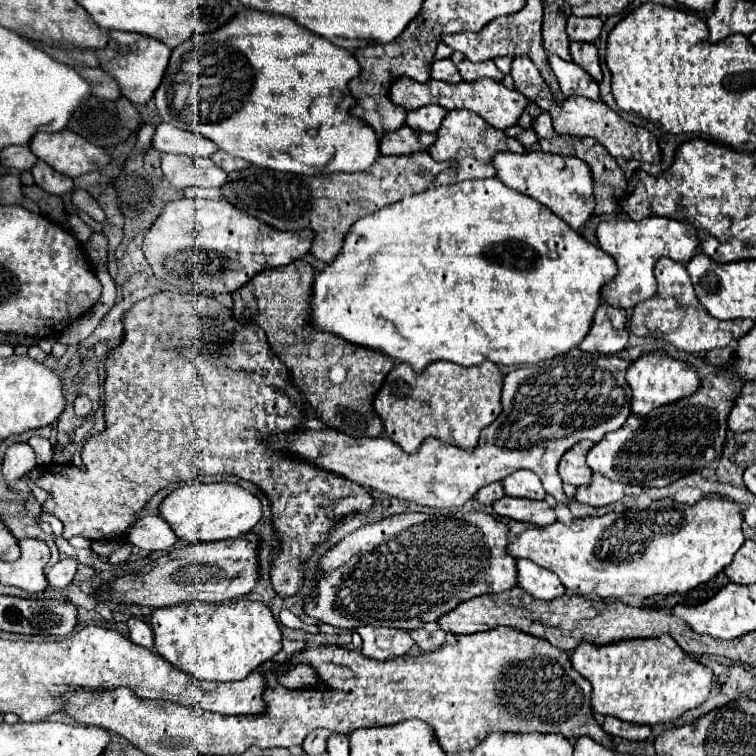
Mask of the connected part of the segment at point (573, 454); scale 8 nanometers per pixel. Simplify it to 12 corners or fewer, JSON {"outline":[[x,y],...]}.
{"outline":[[581,440],[559,462],[563,482],[585,486],[593,472],[585,456],[593,442]]}

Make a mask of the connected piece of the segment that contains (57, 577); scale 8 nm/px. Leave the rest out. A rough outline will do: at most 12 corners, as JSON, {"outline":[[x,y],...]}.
{"outline":[[75,558],[59,560],[47,572],[49,586],[65,588],[77,570]]}

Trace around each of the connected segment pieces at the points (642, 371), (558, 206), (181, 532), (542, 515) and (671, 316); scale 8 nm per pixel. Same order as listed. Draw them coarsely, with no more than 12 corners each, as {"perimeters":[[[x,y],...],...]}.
{"perimeters":[[[643,354],[627,370],[631,410],[693,394],[697,370],[667,354]],[[499,152],[505,186],[579,230],[593,178],[579,158]],[[189,482],[159,506],[177,538],[237,538],[261,502],[235,484]],[[503,496],[493,504],[499,516],[545,526],[557,522],[545,500]],[[681,262],[655,264],[657,294],[633,308],[635,336],[699,354],[737,342],[749,320],[713,318]]]}

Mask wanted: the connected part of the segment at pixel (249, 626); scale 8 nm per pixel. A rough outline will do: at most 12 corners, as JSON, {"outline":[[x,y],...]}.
{"outline":[[261,602],[151,614],[155,652],[199,680],[241,680],[281,650]]}

